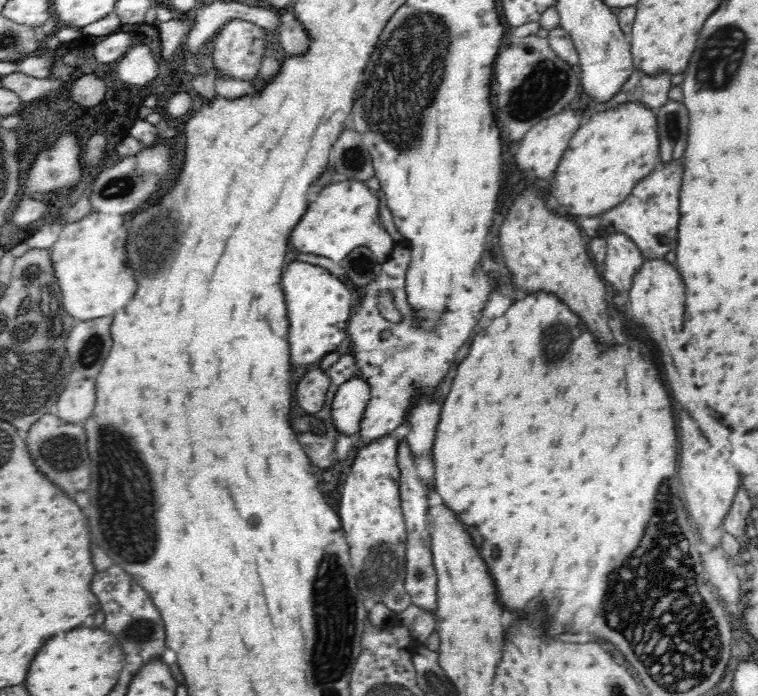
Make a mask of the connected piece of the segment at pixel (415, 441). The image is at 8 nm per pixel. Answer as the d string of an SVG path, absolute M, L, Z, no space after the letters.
M426 398L420 400L418 408L412 410L410 418L407 418L407 422L410 420L414 424L414 430L405 439L416 454L420 454L422 450L432 446L436 426L438 426L438 418L440 418L440 406L432 404Z

